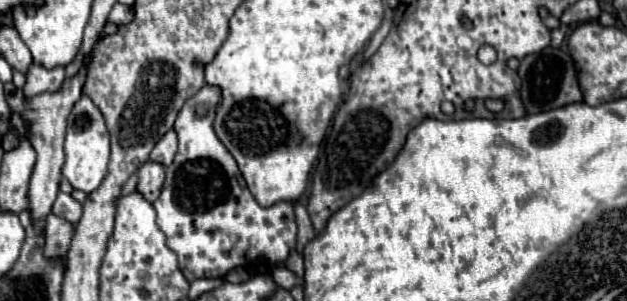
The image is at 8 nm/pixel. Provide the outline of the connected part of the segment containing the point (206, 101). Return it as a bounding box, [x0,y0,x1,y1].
[152,85,296,281]

